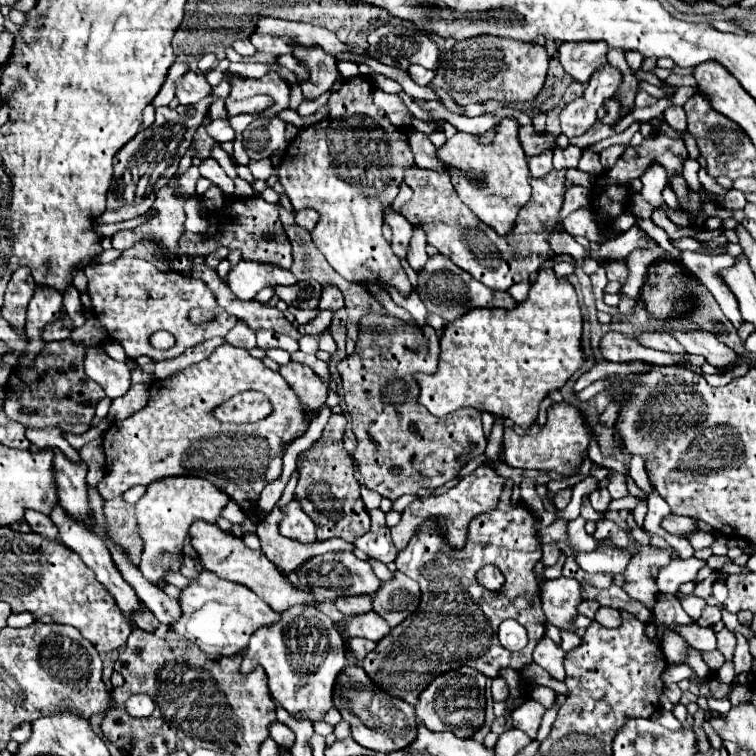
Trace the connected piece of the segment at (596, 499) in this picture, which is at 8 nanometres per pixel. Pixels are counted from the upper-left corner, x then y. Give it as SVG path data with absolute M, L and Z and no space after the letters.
M596 489L596 491L590 493L590 503L592 503L592 507L596 511L604 513L606 507L608 507L608 503L610 503L610 493L606 489Z

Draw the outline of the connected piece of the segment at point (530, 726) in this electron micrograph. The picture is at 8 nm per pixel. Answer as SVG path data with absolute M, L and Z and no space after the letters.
M528 697L520 707L516 707L512 711L512 725L516 729L524 731L526 735L530 735L532 739L536 739L536 733L538 733L538 727L540 727L544 713L546 713L546 709L538 701Z

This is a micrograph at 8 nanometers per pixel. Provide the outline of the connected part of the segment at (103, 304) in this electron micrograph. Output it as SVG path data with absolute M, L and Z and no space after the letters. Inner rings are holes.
M120 257L112 263L94 263L86 267L86 277L94 315L106 327L110 339L118 341L130 359L136 359L140 355L148 355L156 361L178 357L180 353L184 353L184 349L194 347L206 339L226 337L226 333L236 323L236 317L218 309L212 293L208 293L208 287L200 279L184 277L182 273L174 271L158 271L146 259ZM202 305L210 305L210 309L216 309L214 319L192 323L188 311ZM158 329L166 329L176 337L176 345L168 349L168 353L156 351L148 343L148 337Z

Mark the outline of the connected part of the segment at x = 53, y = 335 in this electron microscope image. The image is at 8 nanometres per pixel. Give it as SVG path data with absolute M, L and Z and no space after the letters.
M52 321L48 323L44 329L42 329L42 341L44 343L50 343L50 341L58 341L58 339L64 339L68 337L70 331L60 323L60 321Z

